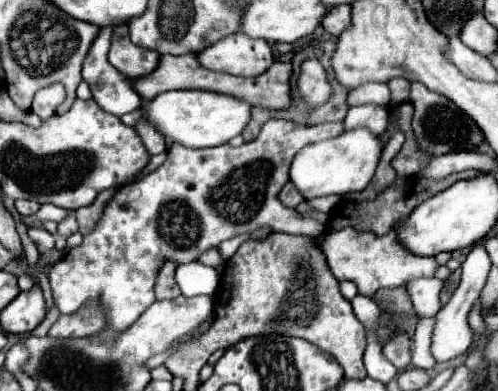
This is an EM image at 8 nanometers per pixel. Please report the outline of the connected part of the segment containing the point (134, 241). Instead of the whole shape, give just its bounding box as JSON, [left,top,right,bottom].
[48,120,344,344]

